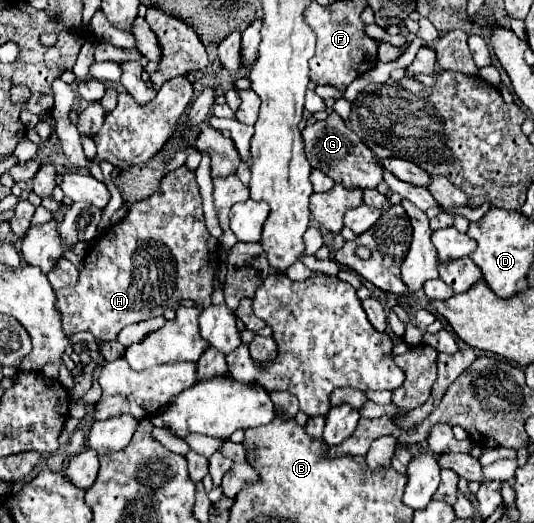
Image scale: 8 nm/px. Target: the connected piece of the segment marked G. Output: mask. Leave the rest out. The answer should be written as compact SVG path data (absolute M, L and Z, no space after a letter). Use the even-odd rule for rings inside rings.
M330 112L326 120L318 120L306 126L302 130L302 138L310 166L330 176L336 184L342 184L344 188L376 188L382 182L382 164L376 162L376 156L336 112Z

